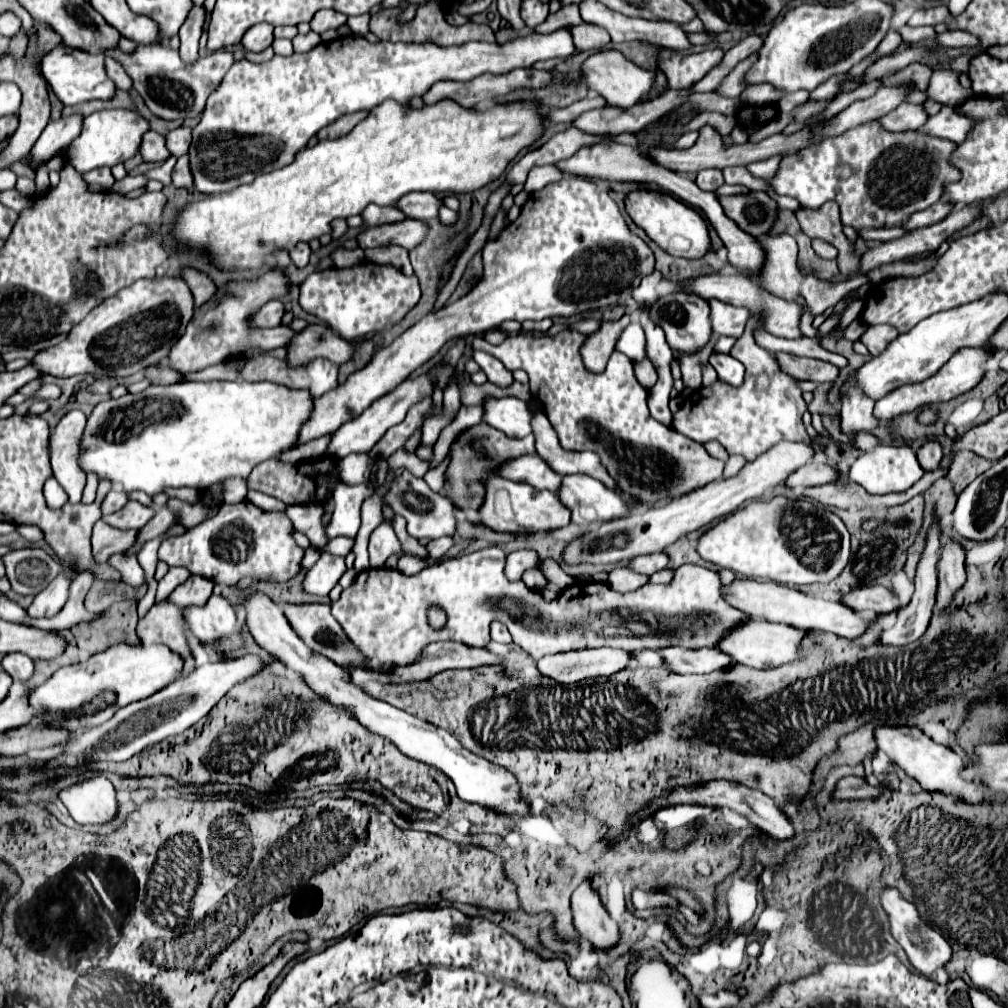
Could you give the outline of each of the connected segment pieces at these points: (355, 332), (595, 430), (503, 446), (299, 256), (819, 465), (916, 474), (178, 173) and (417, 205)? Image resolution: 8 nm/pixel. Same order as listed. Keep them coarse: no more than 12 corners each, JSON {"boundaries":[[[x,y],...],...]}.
{"boundaries":[[[390,265],[308,275],[300,305],[340,337],[398,323],[418,279]],[[476,335],[568,451],[594,451],[622,495],[656,507],[724,463],[654,421],[634,363],[584,367],[588,335]],[[486,423],[450,445],[444,495],[478,511],[484,483],[506,461],[534,455],[534,439],[510,439]],[[298,243],[290,249],[292,263],[306,267],[310,259],[308,243]],[[822,459],[796,469],[786,487],[832,483],[836,469]],[[908,445],[860,455],[850,481],[870,495],[906,491],[924,471]],[[182,155],[172,173],[174,187],[190,187],[188,157]],[[408,193],[398,207],[412,219],[438,217],[442,199],[434,193]]]}

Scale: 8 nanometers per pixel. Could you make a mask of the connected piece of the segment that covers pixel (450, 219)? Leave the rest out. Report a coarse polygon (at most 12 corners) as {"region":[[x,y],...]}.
{"region":[[442,207],[438,219],[444,227],[458,223],[458,213]]}

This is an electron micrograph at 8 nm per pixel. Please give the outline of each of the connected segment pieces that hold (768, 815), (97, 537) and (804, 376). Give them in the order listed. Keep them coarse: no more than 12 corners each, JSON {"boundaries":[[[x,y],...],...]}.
{"boundaries":[[[730,781],[678,787],[658,807],[730,807],[778,841],[796,837],[786,813],[760,791]],[[98,521],[92,531],[92,555],[104,563],[130,549],[138,531],[122,531]],[[776,353],[798,381],[832,383],[840,369],[828,361]]]}

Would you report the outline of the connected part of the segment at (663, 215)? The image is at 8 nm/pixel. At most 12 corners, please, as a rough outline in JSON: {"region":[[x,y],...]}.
{"region":[[636,191],[632,221],[666,253],[712,251],[704,217],[676,197]]}

